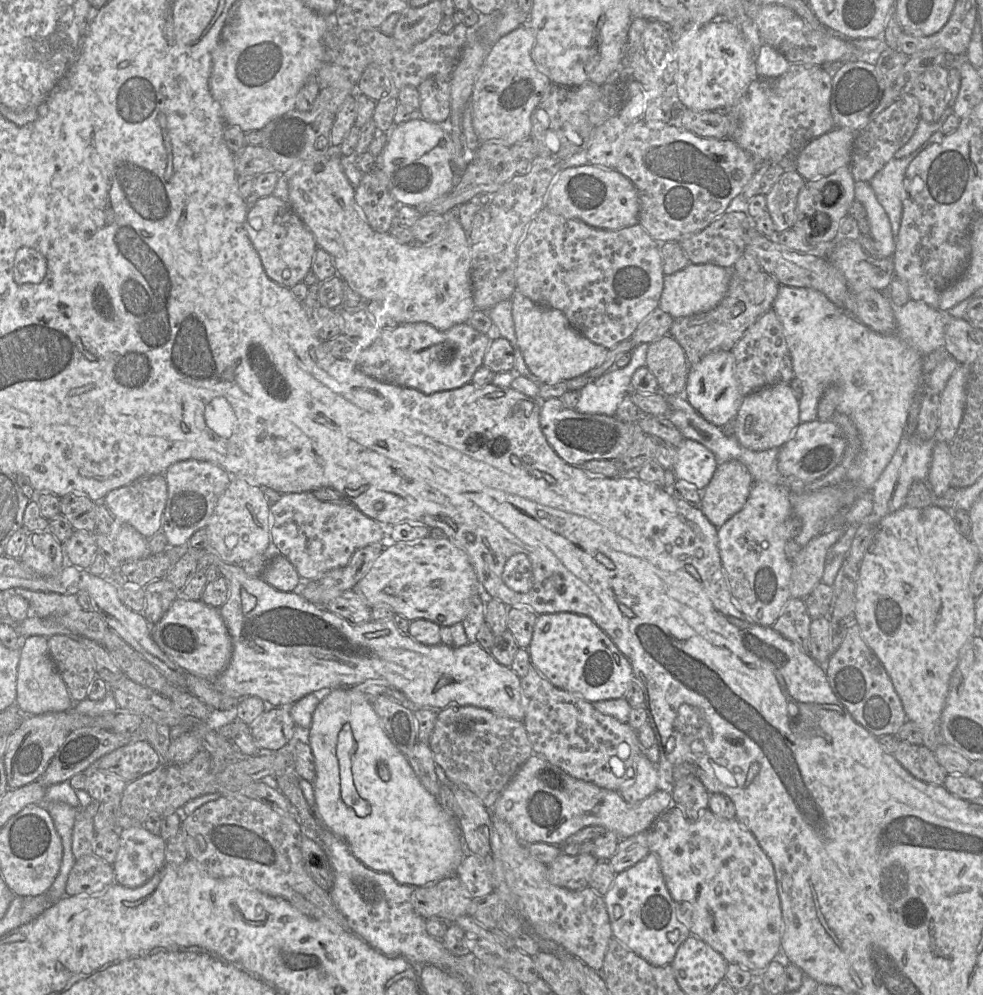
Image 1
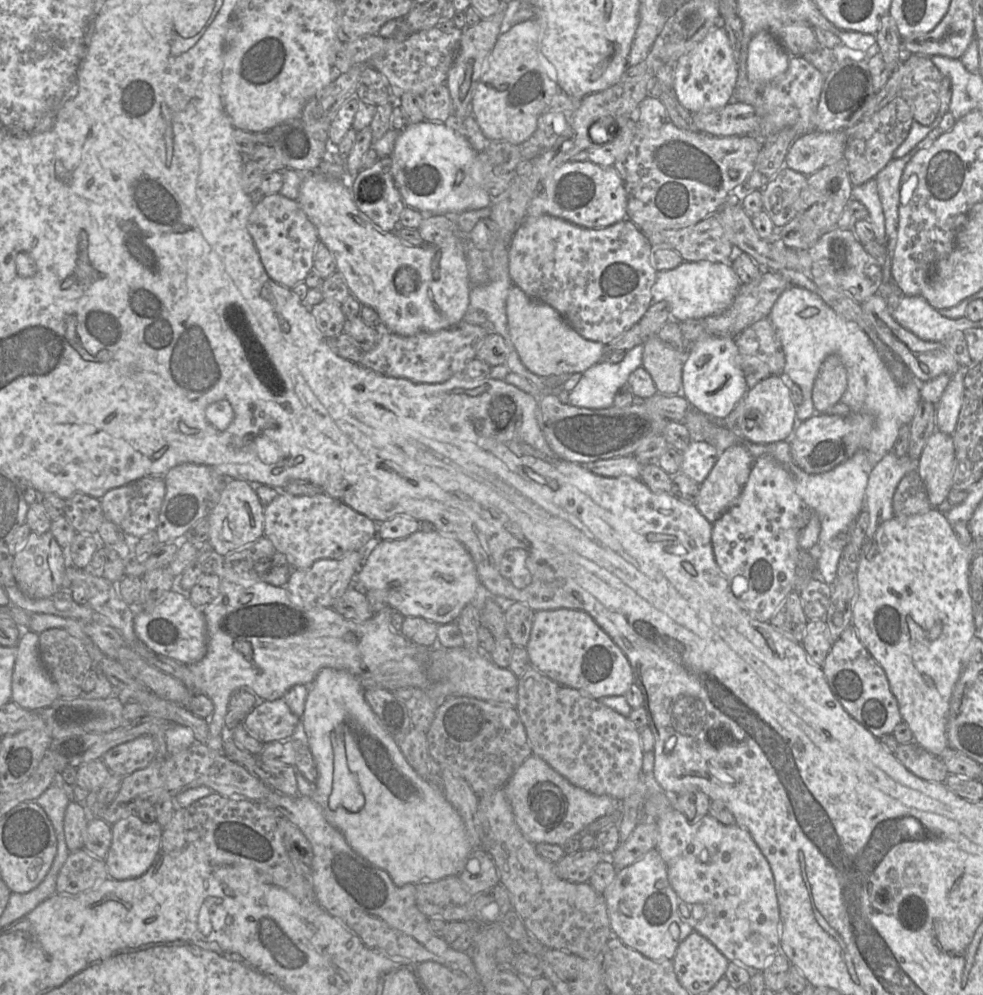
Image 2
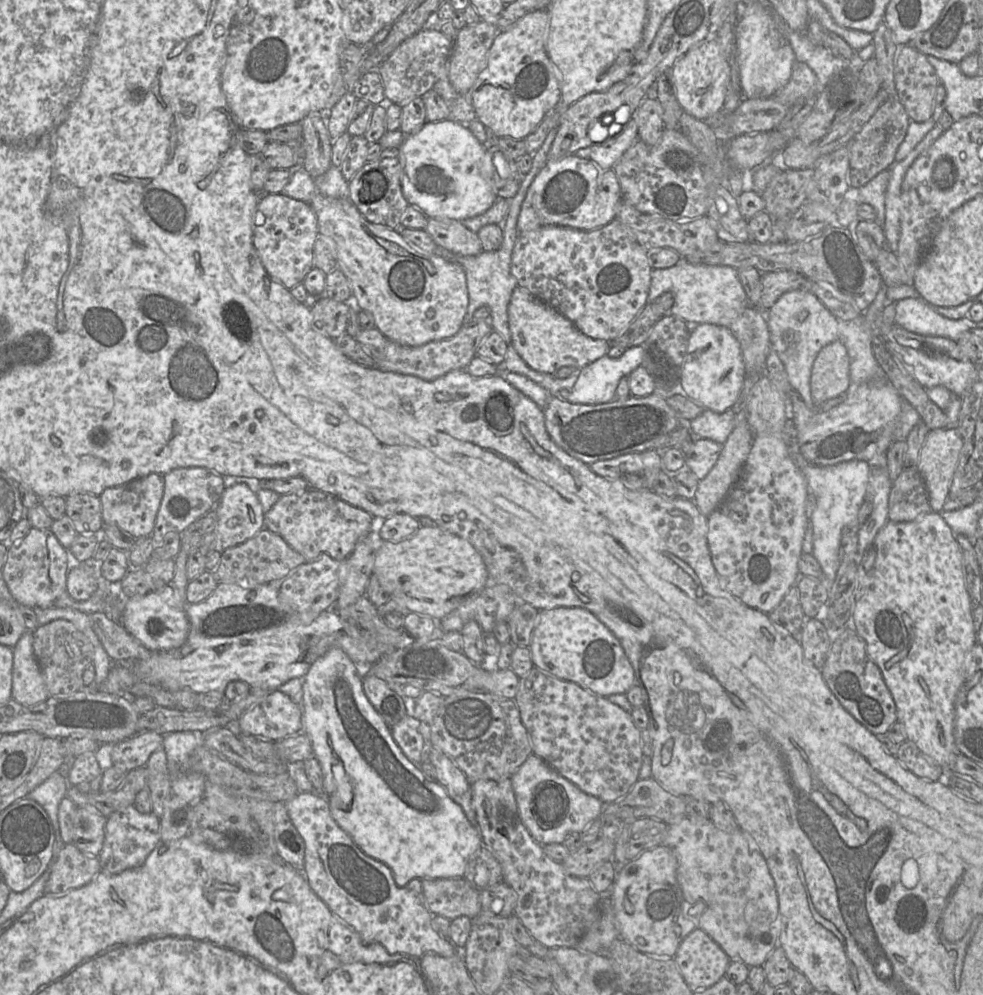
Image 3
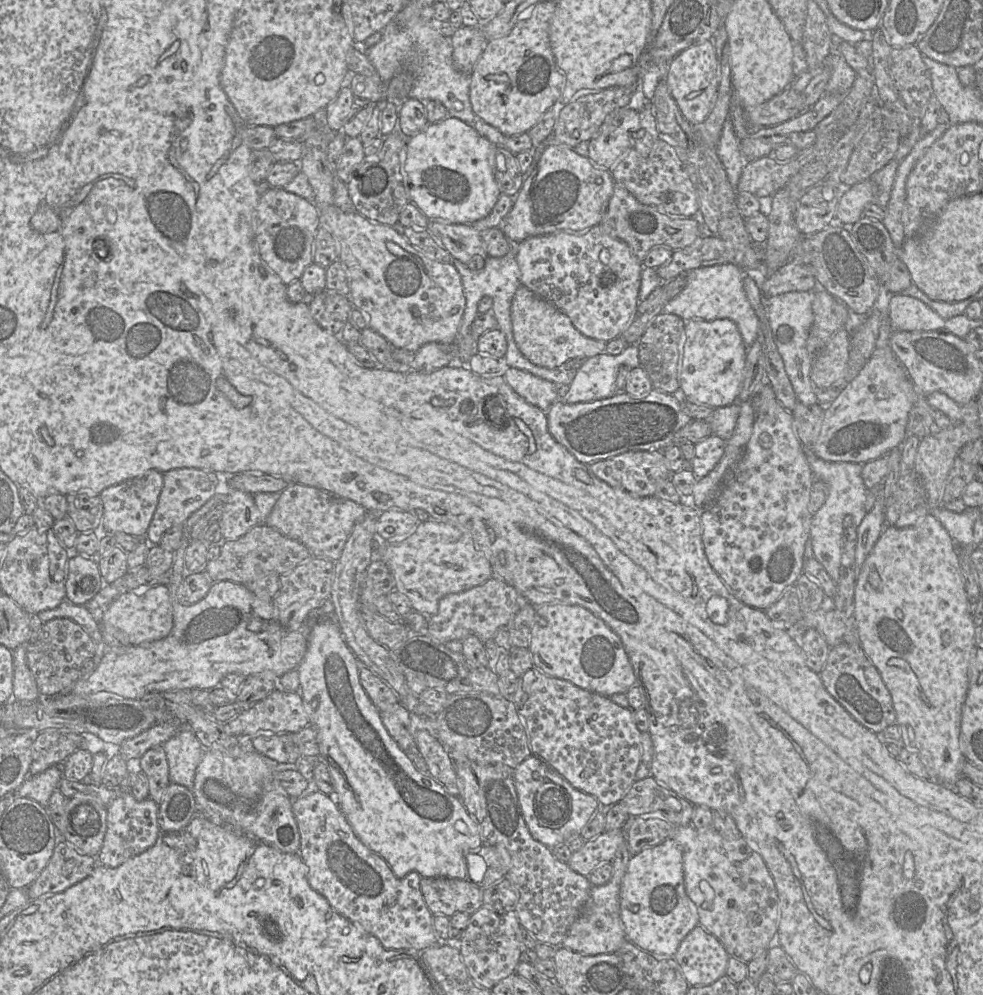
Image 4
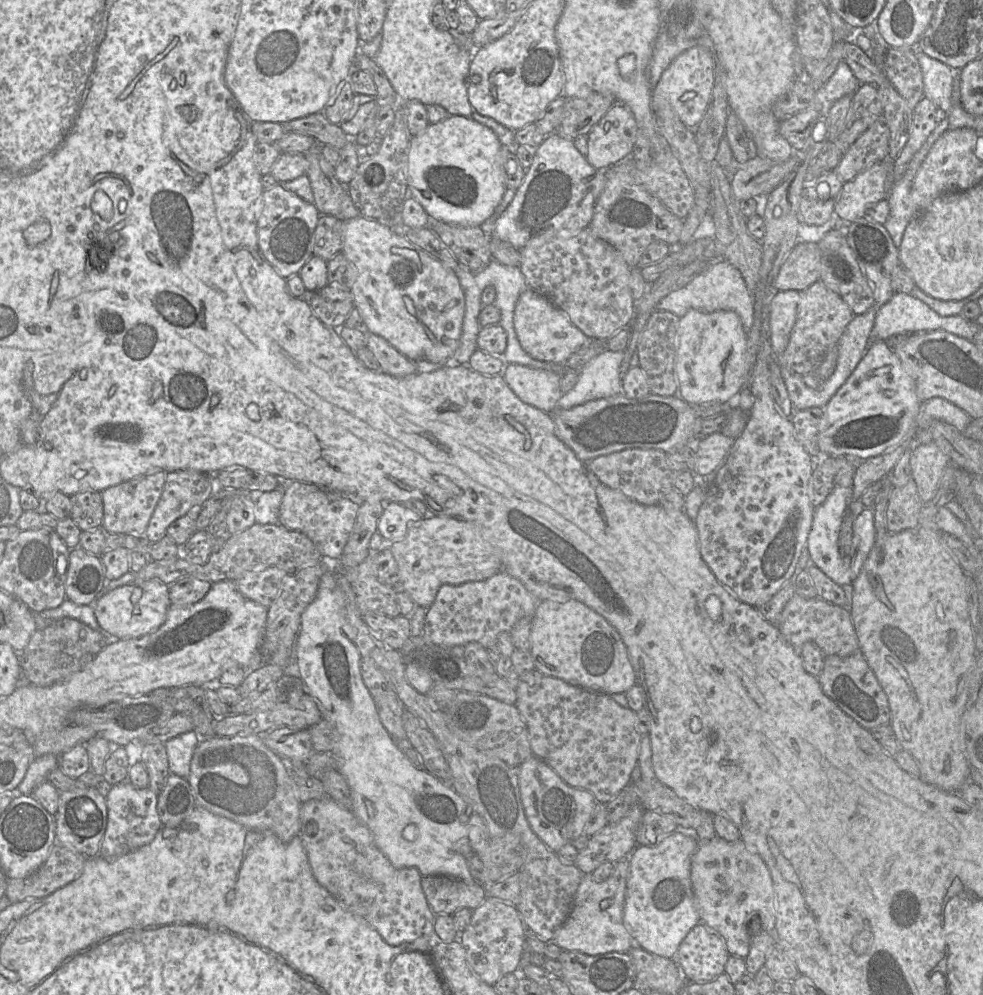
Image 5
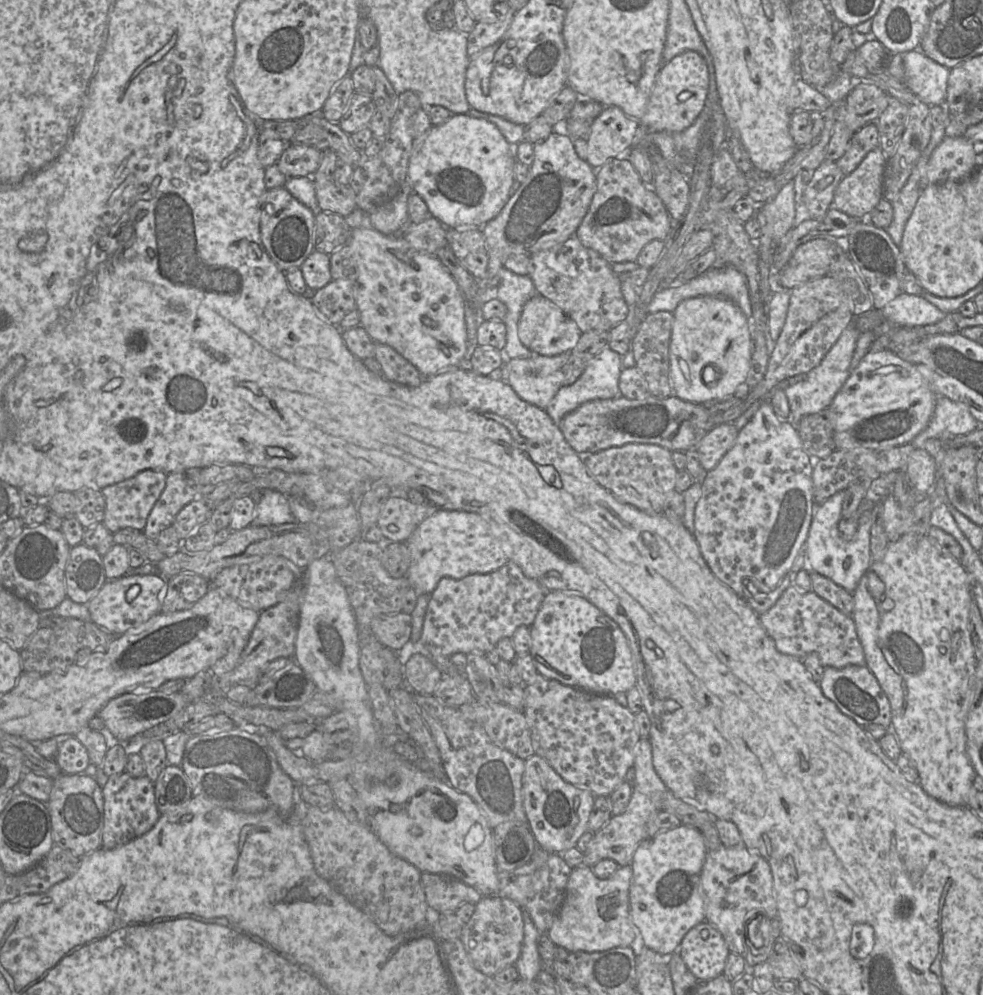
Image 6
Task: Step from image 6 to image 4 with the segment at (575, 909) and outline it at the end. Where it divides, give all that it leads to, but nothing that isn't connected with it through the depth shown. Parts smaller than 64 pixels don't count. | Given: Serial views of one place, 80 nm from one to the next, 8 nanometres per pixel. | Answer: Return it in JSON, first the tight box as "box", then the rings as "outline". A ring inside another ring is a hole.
{"box":[562,840,630,955],"outline":[[[627,840],[623,842],[612,861],[613,871],[611,879],[604,885],[592,886],[590,897],[582,914],[571,925],[562,945],[582,955],[597,955],[615,953],[626,940],[624,928],[620,918],[620,888],[630,857]]]}

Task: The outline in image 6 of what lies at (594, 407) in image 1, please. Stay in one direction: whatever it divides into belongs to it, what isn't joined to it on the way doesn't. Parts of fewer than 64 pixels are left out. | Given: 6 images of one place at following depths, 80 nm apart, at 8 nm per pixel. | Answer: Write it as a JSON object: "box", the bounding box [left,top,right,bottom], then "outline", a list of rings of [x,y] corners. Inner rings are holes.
{"box":[545,346,622,425],"outline":[[[609,346],[597,353],[584,369],[581,376],[571,385],[563,385],[547,405],[545,412],[558,425],[562,418],[583,403],[592,400],[613,399],[620,396],[619,378],[622,371],[622,356]]]}

